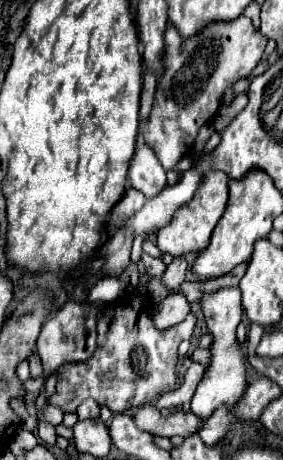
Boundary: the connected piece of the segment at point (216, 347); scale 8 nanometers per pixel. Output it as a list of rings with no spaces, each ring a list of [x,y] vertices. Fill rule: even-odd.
[[[238,286],[234,288],[220,288],[212,294],[206,294],[200,298],[200,306],[206,318],[206,324],[210,328],[210,334],[214,336],[214,344],[212,344],[212,362],[206,368],[206,374],[192,398],[192,410],[214,410],[224,402],[236,402],[238,396],[242,394],[242,390],[246,388],[246,368],[242,362],[242,352],[240,346],[236,344],[236,328],[242,320],[242,292]],[[206,396],[214,396],[212,404],[208,404],[206,408]]]

